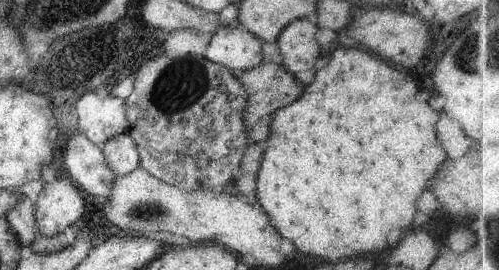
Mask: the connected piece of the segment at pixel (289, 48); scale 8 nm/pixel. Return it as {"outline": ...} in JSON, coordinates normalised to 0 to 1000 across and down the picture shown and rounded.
{"outline":[[[629,70],[587,74],[555,141],[565,244],[589,278],[627,259],[641,215],[643,170],[631,130],[639,115]]]}

